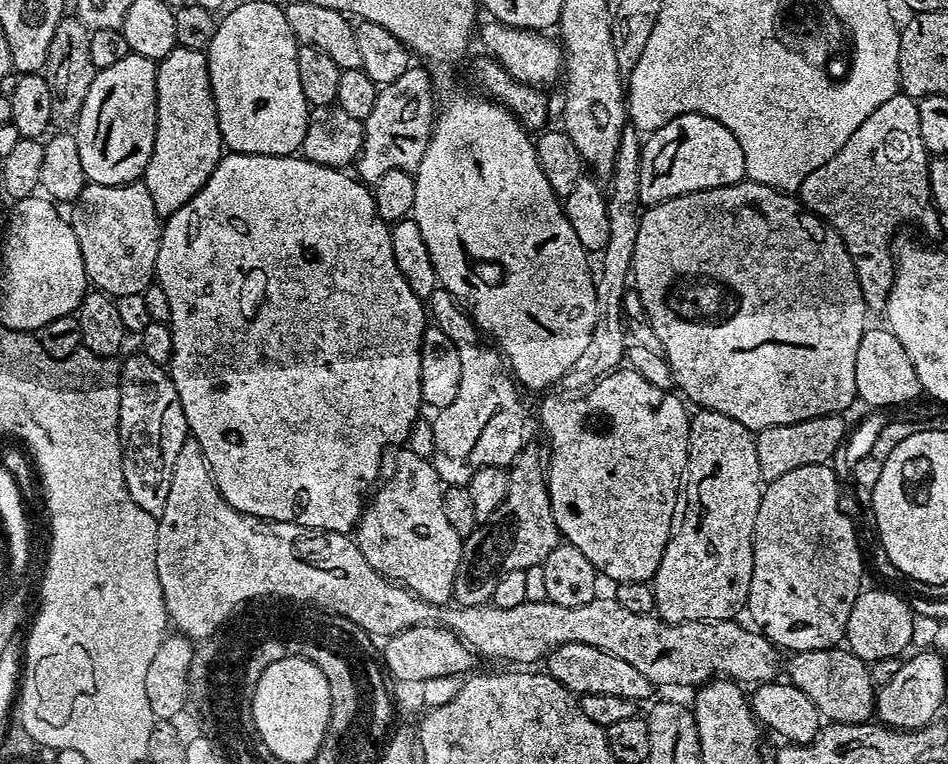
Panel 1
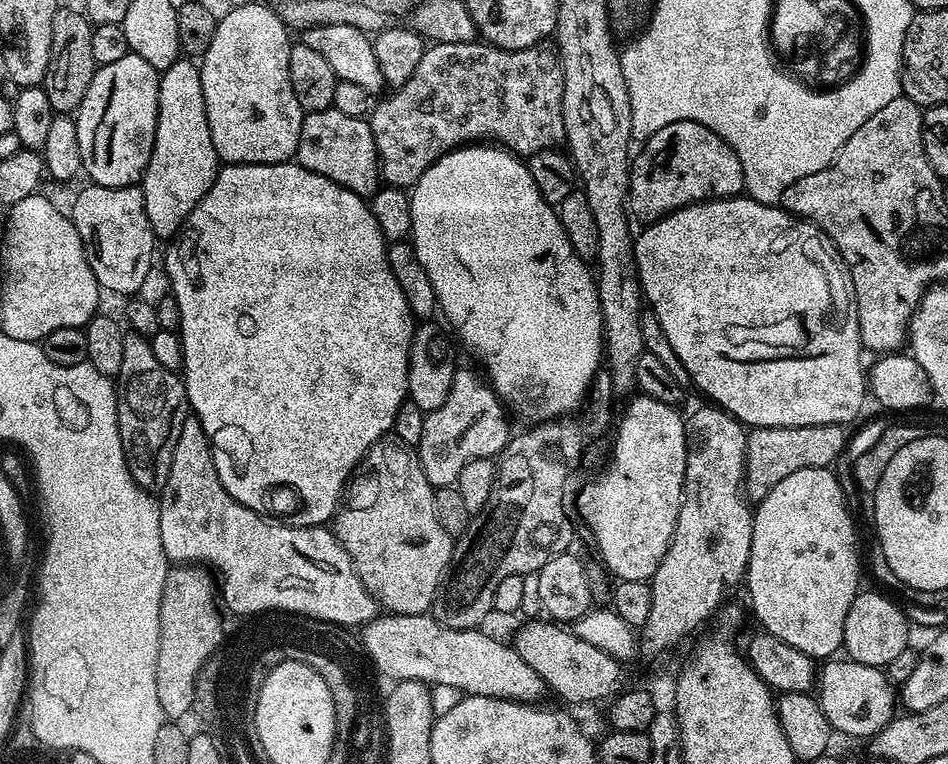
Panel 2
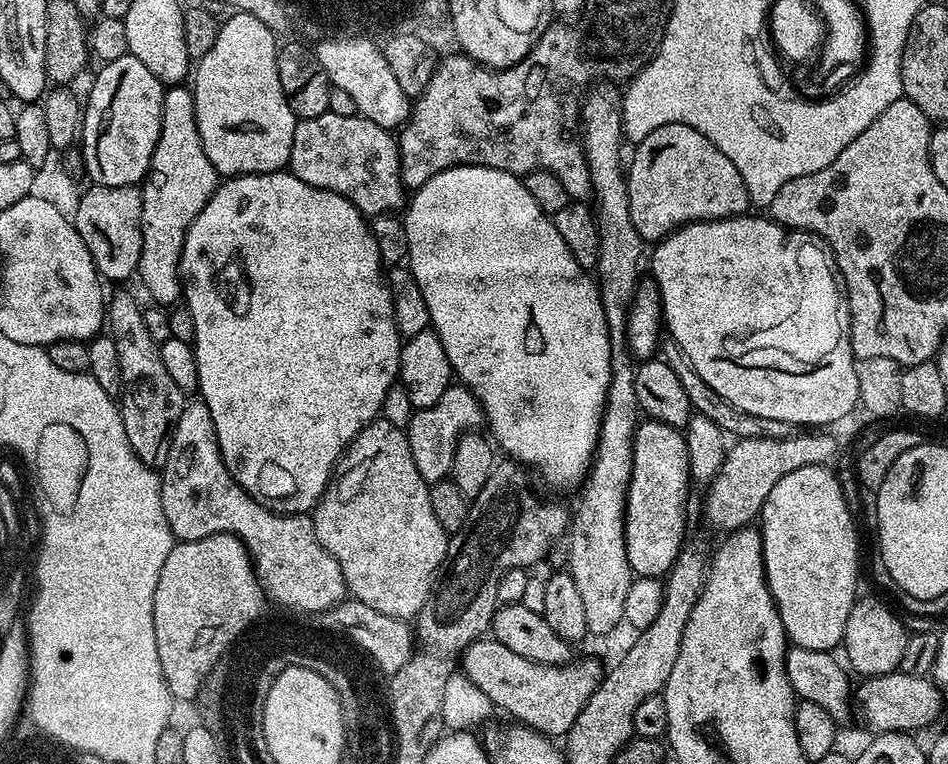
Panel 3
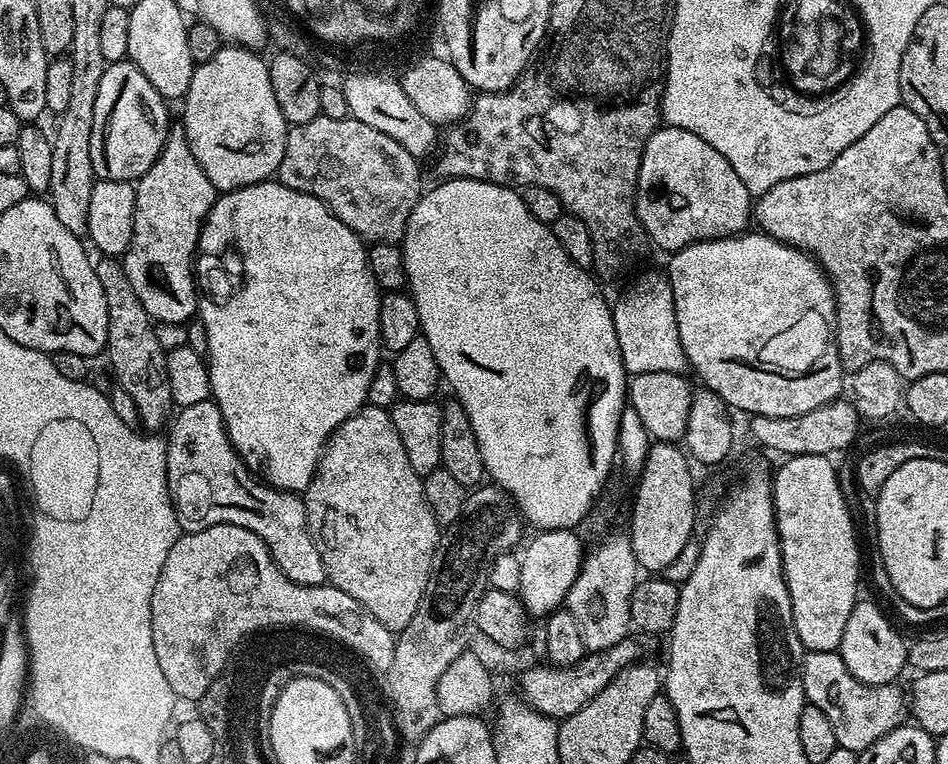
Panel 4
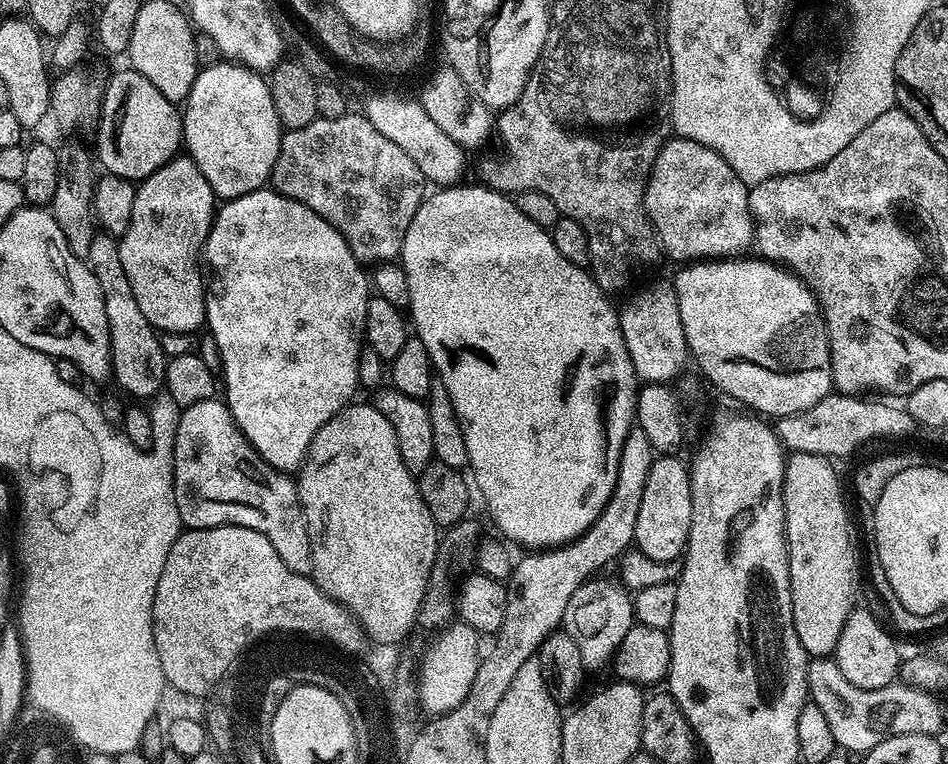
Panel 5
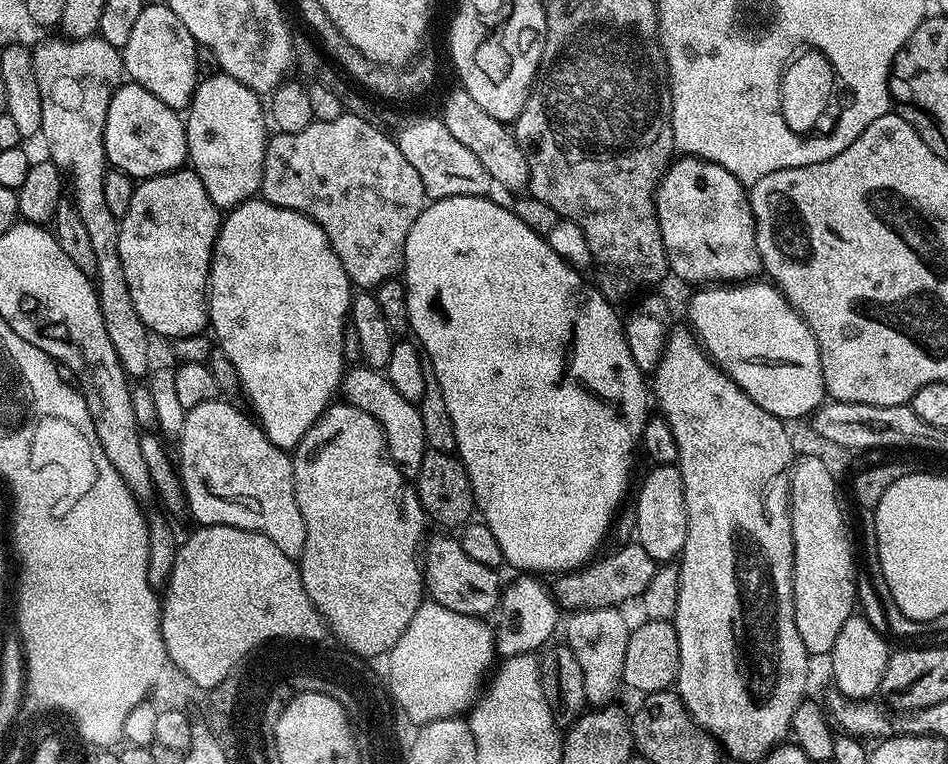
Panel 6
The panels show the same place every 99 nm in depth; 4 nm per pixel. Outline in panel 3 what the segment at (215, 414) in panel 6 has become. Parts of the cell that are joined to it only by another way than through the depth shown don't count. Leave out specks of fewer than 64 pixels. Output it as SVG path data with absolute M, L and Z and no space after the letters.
M202 402L185 403L182 414L176 423L174 438L170 446L170 454L166 458L160 476L160 493L162 494L162 510L166 510L166 522L170 526L173 537L177 541L197 540L213 536L219 532L229 532L239 540L278 540L276 542L276 558L270 558L272 566L257 566L256 574L262 574L262 581L268 585L269 592L287 601L288 604L300 605L304 608L322 608L326 604L334 606L337 597L345 597L346 589L342 570L334 557L325 550L322 542L318 542L316 531L308 514L277 514L271 507L265 506L251 496L239 482L228 472L220 453L218 438L214 430L214 418L210 418L210 410Z

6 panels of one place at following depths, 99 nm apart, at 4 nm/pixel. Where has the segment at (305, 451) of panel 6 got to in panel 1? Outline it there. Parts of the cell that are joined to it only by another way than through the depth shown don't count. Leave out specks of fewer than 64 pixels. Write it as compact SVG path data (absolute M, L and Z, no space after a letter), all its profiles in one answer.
M406 446L397 447L391 453L390 464L391 460L392 469L389 472L387 469L382 483L371 493L372 501L369 504L367 501L363 505L360 518L356 521L354 529L356 545L358 550L362 550L366 562L370 562L370 566L379 576L391 580L393 584L399 584L401 588L408 589L417 600L424 600L427 604L437 606L447 605L453 599L454 574L458 570L464 545L458 530L450 526L442 510L446 485L434 470L431 459L417 456Z

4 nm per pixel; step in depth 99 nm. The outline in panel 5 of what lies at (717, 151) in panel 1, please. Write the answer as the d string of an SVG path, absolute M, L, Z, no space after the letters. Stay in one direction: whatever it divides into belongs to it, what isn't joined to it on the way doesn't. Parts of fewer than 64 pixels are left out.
M669 138L660 148L658 158L654 162L652 172L648 175L648 185L644 191L644 209L648 211L648 217L652 223L652 227L656 229L656 234L660 238L660 246L665 257L668 256L672 260L684 260L683 262L720 262L725 258L736 258L739 252L744 252L754 244L756 235L756 225L752 218L752 207L748 201L750 188L742 182L742 178L738 178L738 174L734 174L734 170L730 170L728 163L722 159L714 150L710 150L706 146L702 146L693 140L682 140L679 138Z

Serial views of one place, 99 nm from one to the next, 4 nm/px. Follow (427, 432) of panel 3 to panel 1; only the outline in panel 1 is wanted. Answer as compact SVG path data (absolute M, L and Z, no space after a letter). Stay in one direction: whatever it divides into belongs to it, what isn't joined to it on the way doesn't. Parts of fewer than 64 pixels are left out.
M439 286L430 294L426 302L427 311L434 319L435 327L440 328L454 342L462 361L462 382L458 382L458 394L450 406L439 409L432 420L434 448L430 457L434 470L448 486L467 486L470 478L486 466L507 469L520 455L524 444L524 408L520 405L518 385L501 353L490 346L472 317L461 308L460 303L445 288Z

